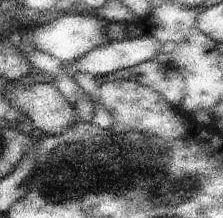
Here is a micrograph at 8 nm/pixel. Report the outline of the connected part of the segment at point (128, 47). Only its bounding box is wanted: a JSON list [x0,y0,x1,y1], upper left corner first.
[63,35,162,76]

